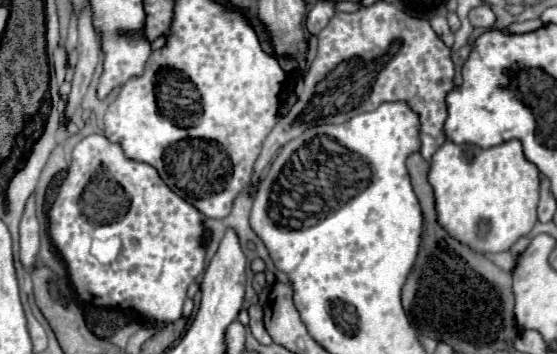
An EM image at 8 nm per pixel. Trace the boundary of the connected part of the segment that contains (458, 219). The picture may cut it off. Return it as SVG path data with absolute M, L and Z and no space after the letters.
M510 140L494 148L480 148L472 144L454 144L446 142L432 158L428 180L436 194L436 212L440 218L440 224L452 234L454 238L460 238L460 242L468 242L472 250L480 252L504 252L510 250L510 246L526 236L536 220L536 206L538 206L538 182L540 172L536 164L526 160L522 152L520 140Z

